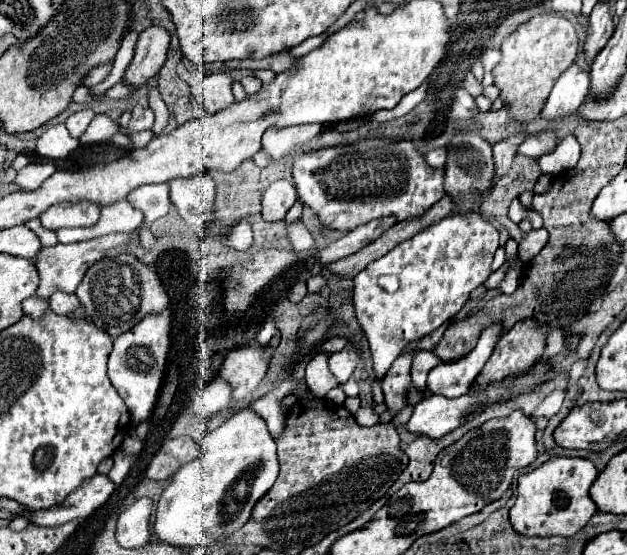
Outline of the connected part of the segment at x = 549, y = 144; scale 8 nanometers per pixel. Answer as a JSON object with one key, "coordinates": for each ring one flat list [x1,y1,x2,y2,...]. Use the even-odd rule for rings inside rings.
{"coordinates":[[553,125,551,129,543,131,539,135,533,135,525,143,521,143,519,153,527,155,533,161,539,161,543,155,553,153,555,147,557,147,557,143,559,143,559,139,557,139,557,131,555,131,555,125]]}

